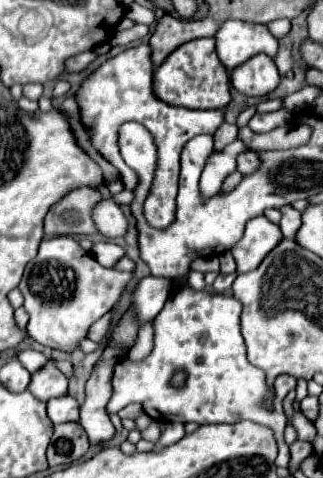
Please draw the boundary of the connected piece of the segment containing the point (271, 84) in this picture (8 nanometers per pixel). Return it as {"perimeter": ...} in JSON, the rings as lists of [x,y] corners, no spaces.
{"perimeter":[[[253,55],[247,63],[241,63],[231,73],[231,85],[251,97],[261,97],[279,85],[279,73],[273,59],[267,59],[267,55]]]}

